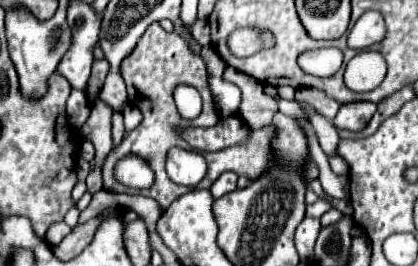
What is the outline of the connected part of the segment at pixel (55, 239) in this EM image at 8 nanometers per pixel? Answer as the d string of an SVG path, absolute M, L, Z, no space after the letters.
M57 222L57 224L51 224L51 226L49 226L45 238L47 238L47 242L49 242L51 246L57 246L69 232L71 232L71 228L69 228L65 222Z

